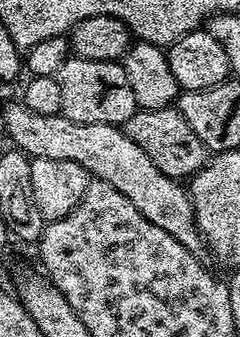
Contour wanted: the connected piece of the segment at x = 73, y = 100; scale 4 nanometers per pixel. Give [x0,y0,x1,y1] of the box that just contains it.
[58,59,140,127]

